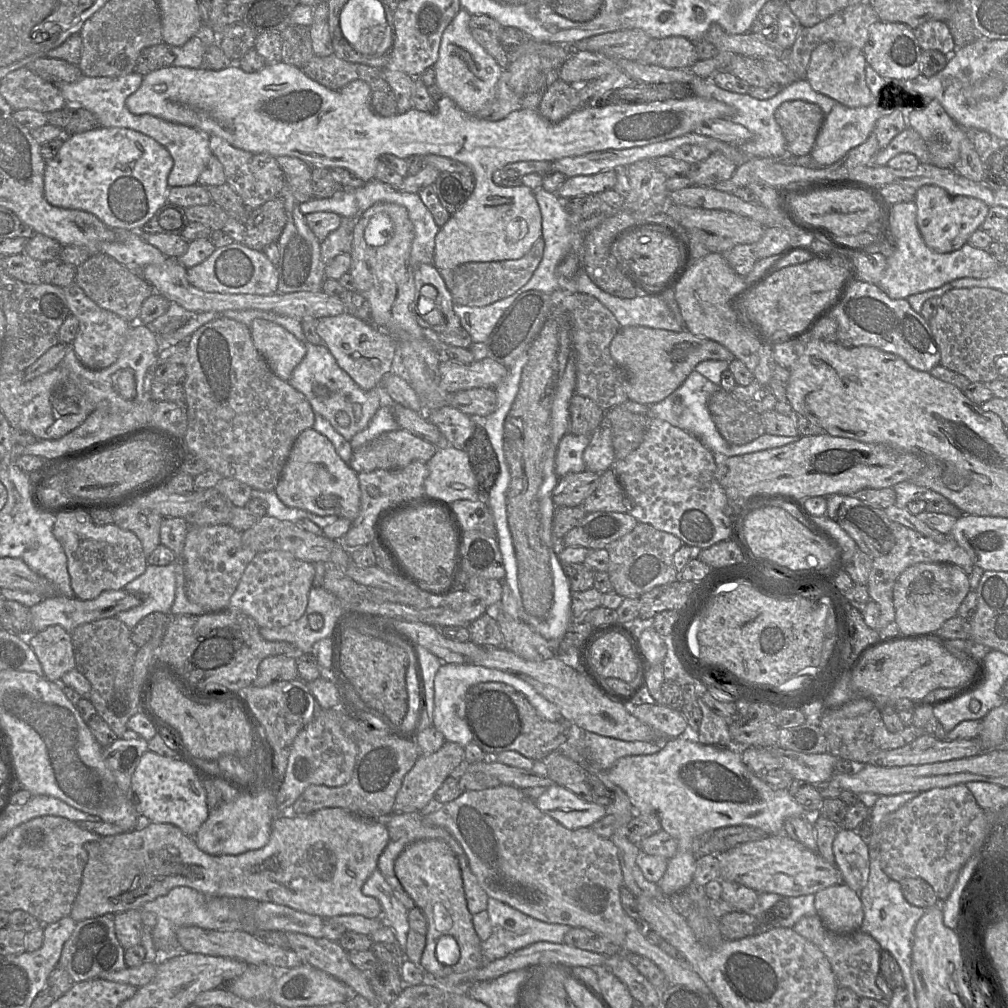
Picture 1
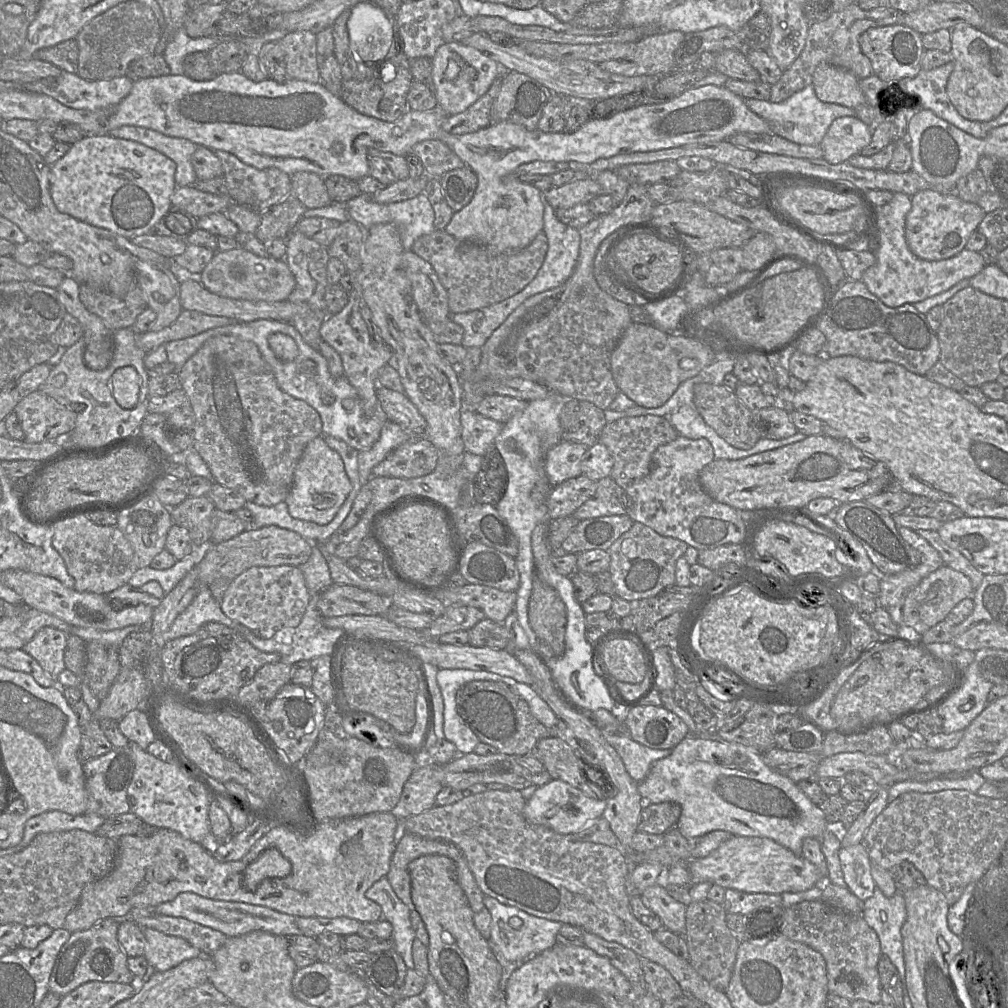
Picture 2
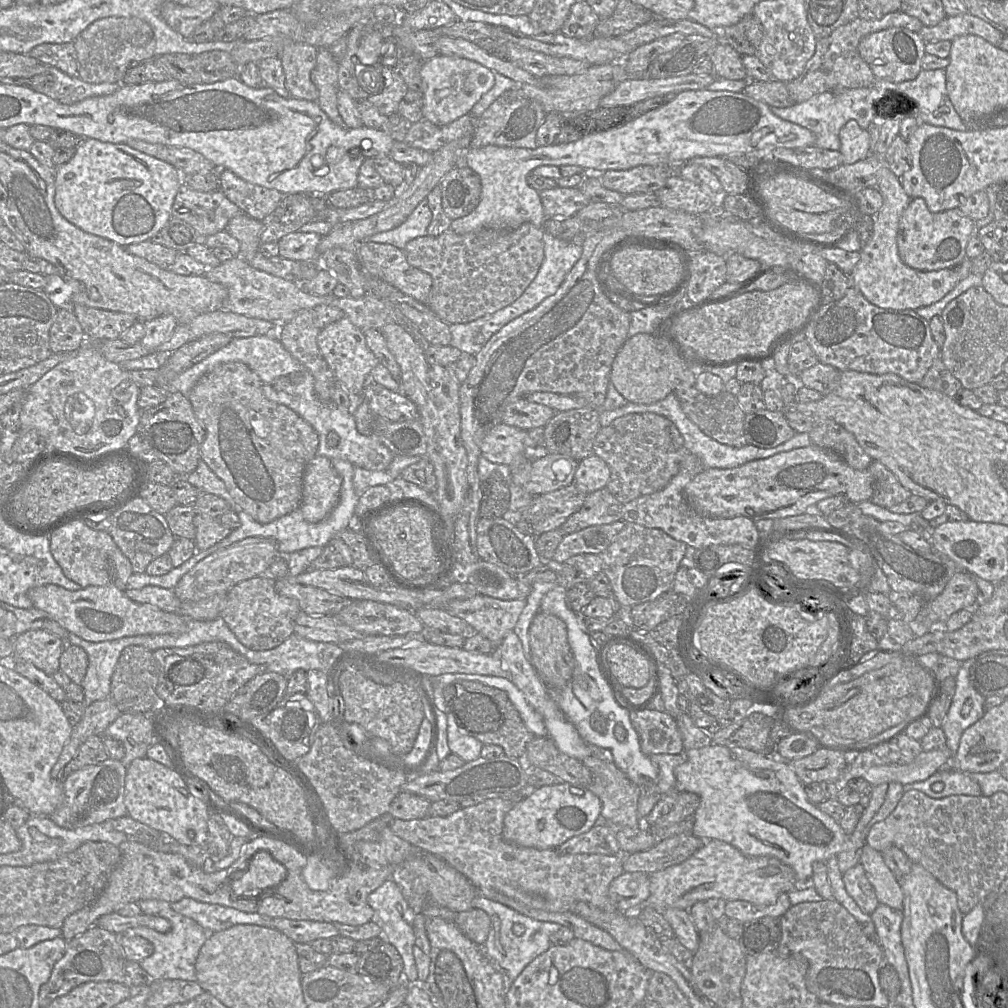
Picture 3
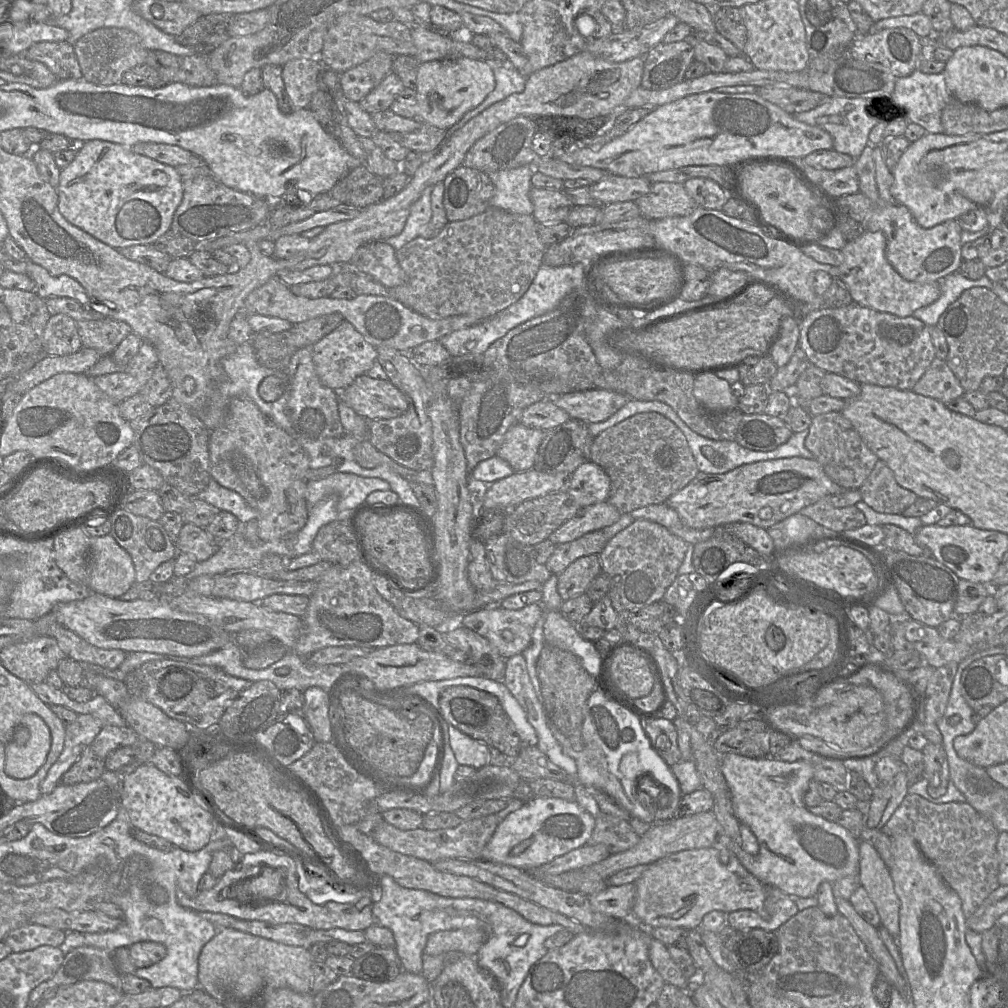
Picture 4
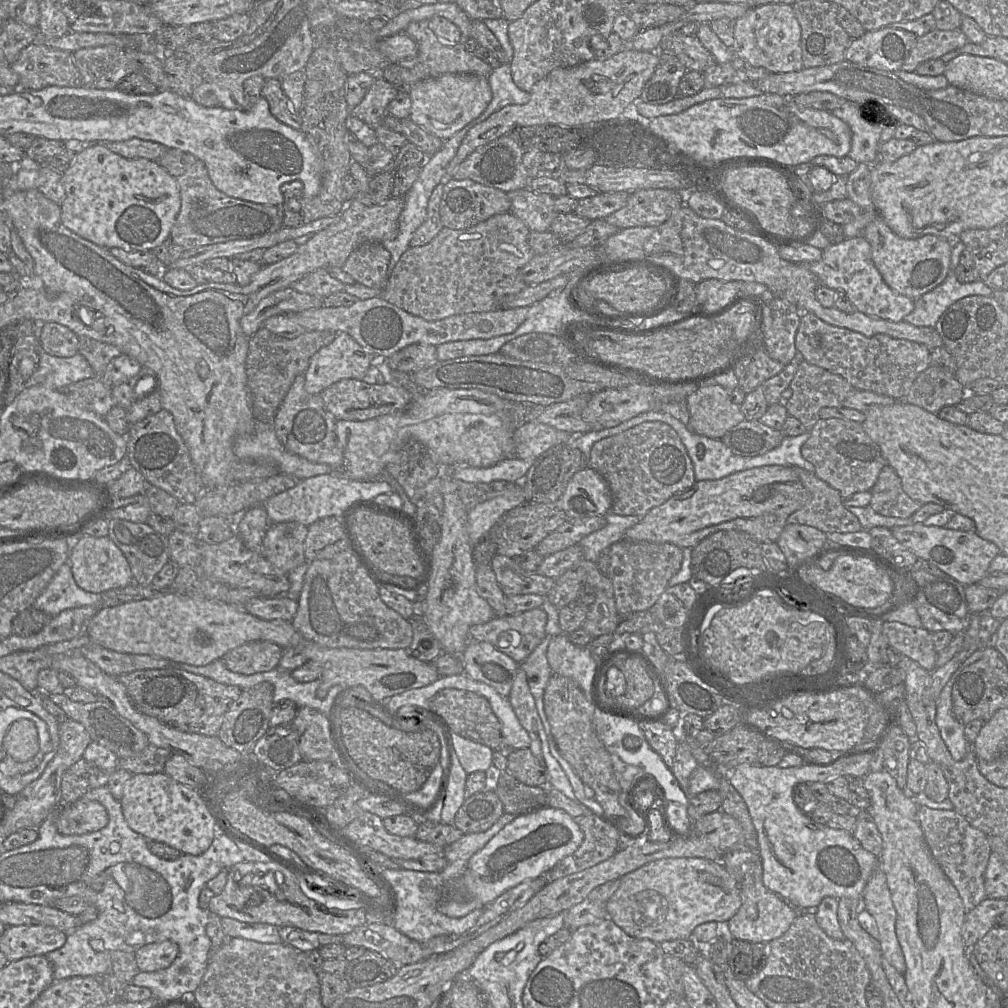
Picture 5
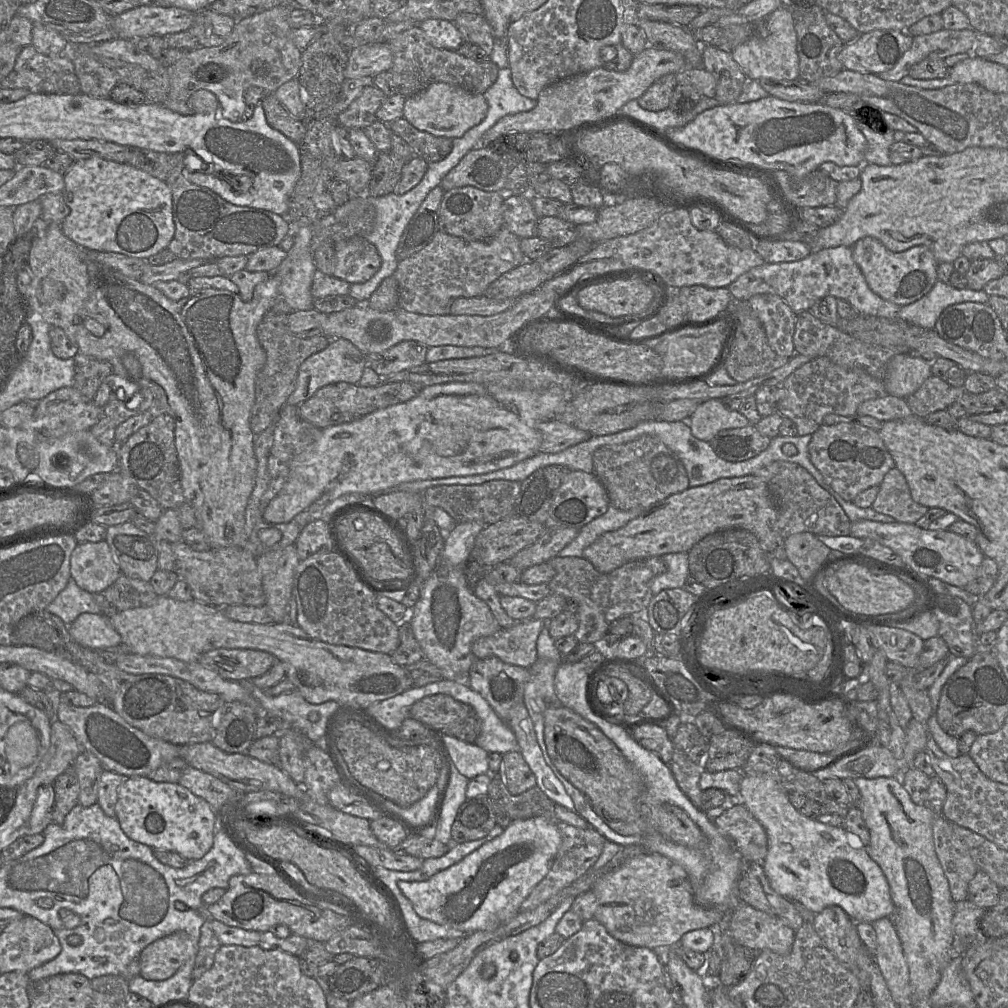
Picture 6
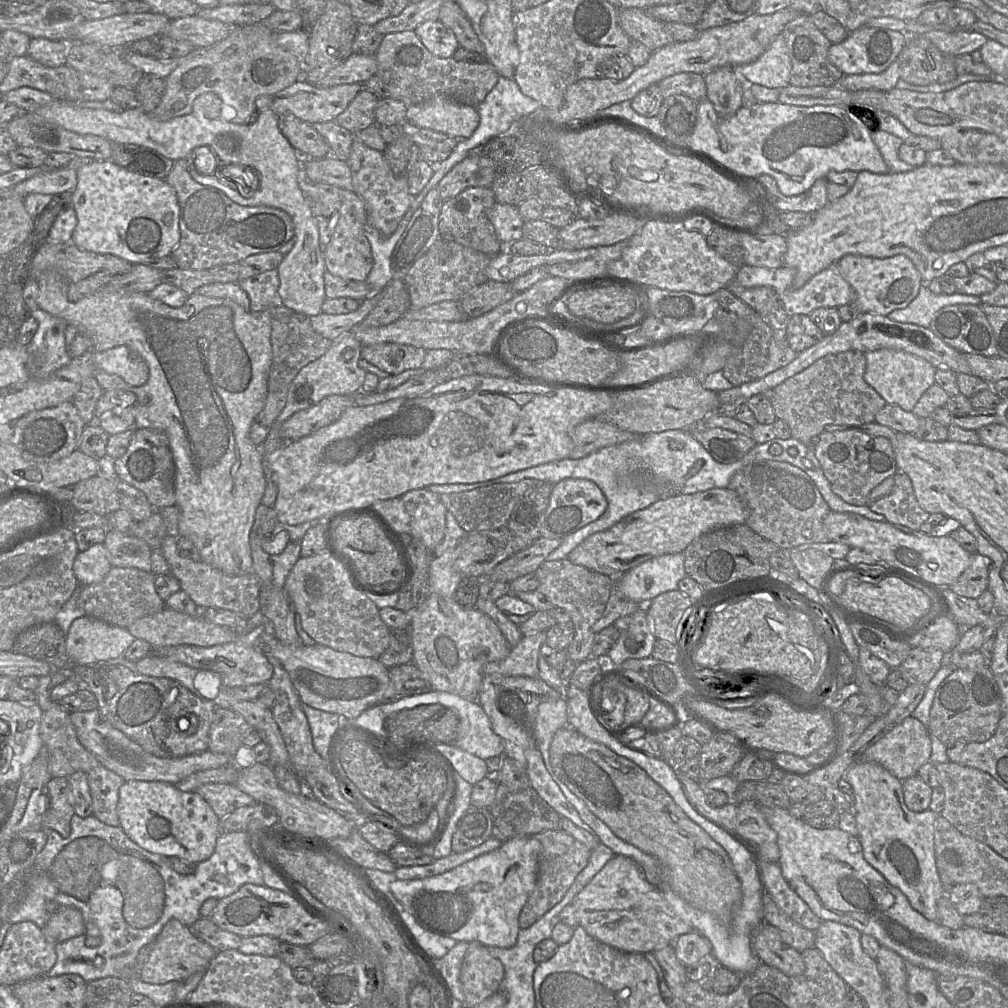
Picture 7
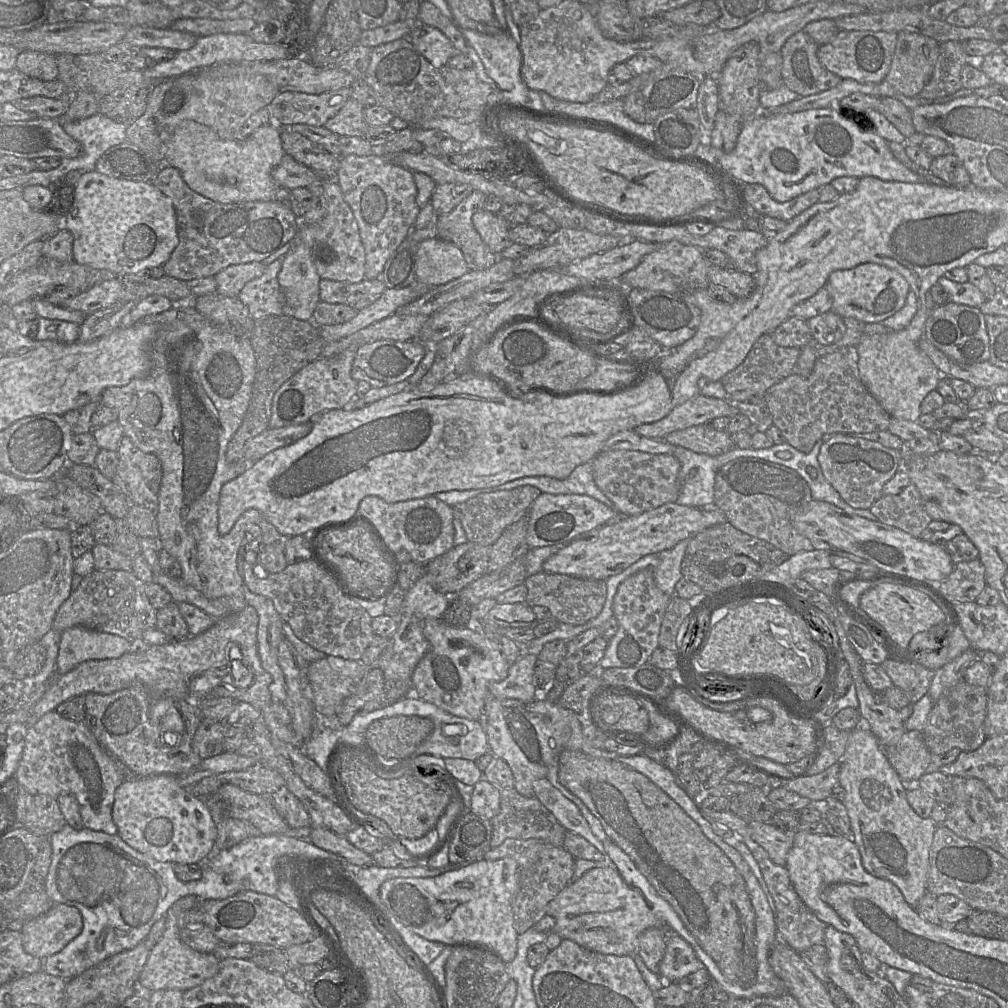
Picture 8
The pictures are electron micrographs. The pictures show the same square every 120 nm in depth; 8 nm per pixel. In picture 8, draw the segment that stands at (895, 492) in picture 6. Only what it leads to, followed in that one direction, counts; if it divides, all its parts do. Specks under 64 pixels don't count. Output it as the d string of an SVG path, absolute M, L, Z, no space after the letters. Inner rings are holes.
M913 483L897 495L881 496L869 510L879 522L899 528L915 538L920 538L922 531L932 521L924 508L921 495Z

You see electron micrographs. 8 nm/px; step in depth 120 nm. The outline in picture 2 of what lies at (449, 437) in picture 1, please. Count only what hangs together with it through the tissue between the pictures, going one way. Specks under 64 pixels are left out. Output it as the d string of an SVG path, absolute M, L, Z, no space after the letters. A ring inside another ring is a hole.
M466 407L461 410L460 420L465 451L480 456L484 456L493 446L503 427L503 423L487 418Z

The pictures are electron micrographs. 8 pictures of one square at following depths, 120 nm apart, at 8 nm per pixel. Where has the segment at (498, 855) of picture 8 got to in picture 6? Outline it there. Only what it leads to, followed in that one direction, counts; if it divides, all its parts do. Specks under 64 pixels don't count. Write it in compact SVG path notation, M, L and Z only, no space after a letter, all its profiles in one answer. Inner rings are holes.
M557 822L557 828L561 834L561 845L546 876L521 904L520 911L522 912L536 909L539 905L586 874L601 855L604 844L607 841L604 836L592 827L580 829L564 822Z

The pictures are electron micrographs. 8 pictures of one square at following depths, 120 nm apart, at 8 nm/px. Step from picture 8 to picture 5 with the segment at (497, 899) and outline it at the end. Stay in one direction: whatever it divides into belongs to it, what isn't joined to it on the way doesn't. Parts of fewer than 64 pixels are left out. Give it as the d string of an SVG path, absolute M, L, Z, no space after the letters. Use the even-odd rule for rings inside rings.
M545 806L515 817L470 858L464 874L467 898L444 898L438 905L438 911L460 918L475 909L484 908L507 890L550 871L559 861L575 852L583 838L576 820L561 809Z

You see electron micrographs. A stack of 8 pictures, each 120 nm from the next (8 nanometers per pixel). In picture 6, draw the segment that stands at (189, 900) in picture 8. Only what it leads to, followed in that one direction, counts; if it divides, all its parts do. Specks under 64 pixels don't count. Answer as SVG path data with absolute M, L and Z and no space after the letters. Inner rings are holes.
M183 931L159 938L139 954L140 976L146 980L166 980L190 957L196 957L197 952L197 942Z

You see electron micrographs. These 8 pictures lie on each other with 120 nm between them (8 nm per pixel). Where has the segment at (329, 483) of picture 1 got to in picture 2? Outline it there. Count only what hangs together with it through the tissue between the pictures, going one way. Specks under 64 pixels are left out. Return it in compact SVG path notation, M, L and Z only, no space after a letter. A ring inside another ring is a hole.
M319 436L305 447L294 471L293 485L285 499L291 517L319 525L329 523L352 490L343 461Z

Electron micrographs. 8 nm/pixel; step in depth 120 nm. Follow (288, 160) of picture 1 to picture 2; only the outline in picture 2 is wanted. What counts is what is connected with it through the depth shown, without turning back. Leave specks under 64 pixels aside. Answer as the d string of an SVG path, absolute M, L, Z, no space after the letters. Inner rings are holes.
M296 172L290 176L292 195L306 209L323 208L331 202L323 179L311 172Z

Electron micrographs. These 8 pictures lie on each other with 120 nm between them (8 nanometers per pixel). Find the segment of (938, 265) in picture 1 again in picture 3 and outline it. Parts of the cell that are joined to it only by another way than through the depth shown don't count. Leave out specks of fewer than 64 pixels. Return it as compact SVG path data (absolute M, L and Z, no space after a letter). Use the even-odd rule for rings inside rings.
M883 166L879 171L876 188L882 195L883 204L872 218L872 236L862 246L859 262L852 273L847 275L850 277L850 284L870 303L883 309L916 310L941 300L971 274L971 259L965 258L958 265L935 271L919 271L907 266L899 256L896 237L901 215L911 198L904 191L900 178L888 166Z

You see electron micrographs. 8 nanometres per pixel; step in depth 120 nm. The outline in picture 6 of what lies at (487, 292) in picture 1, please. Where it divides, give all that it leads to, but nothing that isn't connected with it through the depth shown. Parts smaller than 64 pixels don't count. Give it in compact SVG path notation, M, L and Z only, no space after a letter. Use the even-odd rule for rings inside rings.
M505 226L488 241L467 241L439 230L427 246L399 261L393 274L398 284L398 307L431 316L450 314L454 300L484 295L492 282L524 263L520 240Z

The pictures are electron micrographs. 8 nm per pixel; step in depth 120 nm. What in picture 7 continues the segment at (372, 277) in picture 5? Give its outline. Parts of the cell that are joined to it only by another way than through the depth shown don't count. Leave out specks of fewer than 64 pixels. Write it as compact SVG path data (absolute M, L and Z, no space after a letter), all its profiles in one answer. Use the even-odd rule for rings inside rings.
M341 189L339 219L329 243L323 249L325 270L344 280L365 281L373 267L371 246L365 236L366 209L363 200L353 191Z

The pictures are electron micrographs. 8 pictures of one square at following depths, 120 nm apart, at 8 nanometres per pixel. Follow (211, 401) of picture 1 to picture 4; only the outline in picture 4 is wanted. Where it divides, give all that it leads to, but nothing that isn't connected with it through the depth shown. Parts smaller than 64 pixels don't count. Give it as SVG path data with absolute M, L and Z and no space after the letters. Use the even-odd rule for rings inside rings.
M240 397L231 400L223 423L209 433L208 453L211 478L241 495L258 512L258 531L262 541L286 540L305 526L308 506L304 475L310 469L309 456L293 436L266 418L254 402Z

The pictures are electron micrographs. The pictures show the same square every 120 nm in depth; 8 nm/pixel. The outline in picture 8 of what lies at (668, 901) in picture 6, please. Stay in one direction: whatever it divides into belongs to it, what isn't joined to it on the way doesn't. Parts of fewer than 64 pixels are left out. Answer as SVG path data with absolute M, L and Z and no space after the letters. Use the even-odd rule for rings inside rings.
M614 866L595 868L587 871L580 879L567 885L547 906L546 915L555 918L556 924L552 932L562 940L571 940L587 950L615 956L637 954L638 938L649 928L667 929L657 918L641 892L630 887Z

